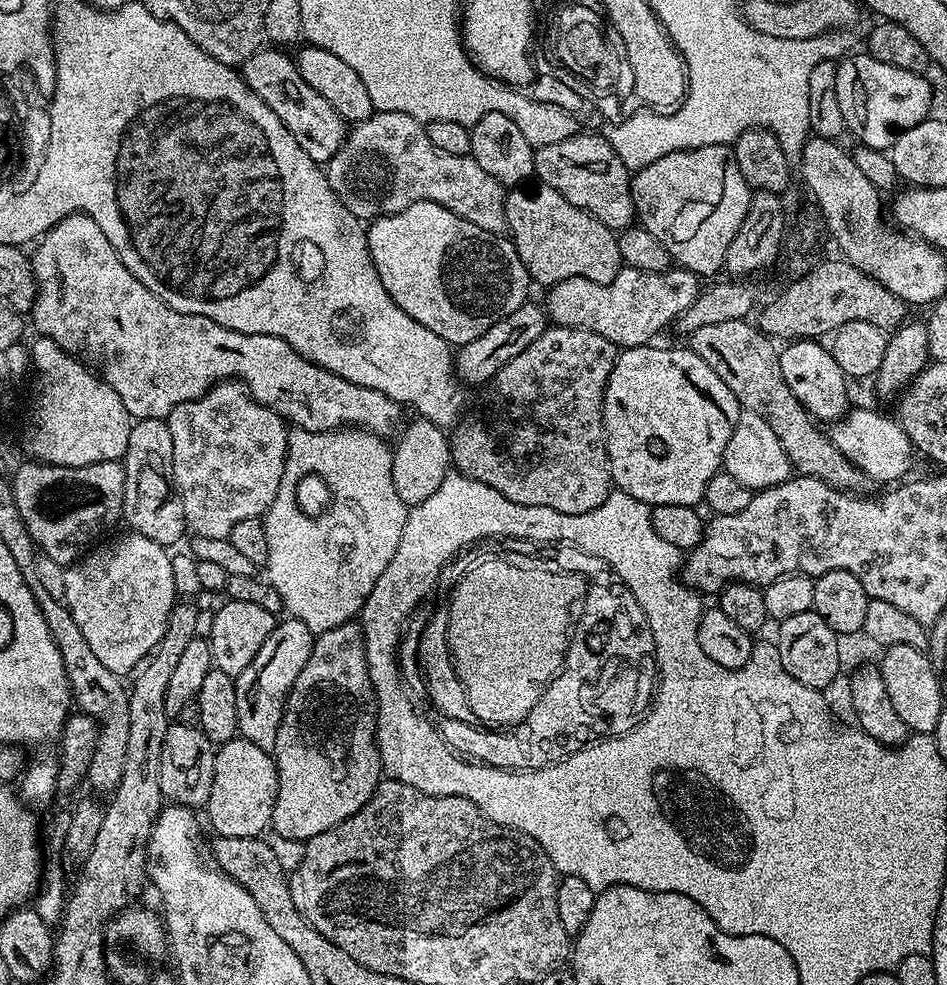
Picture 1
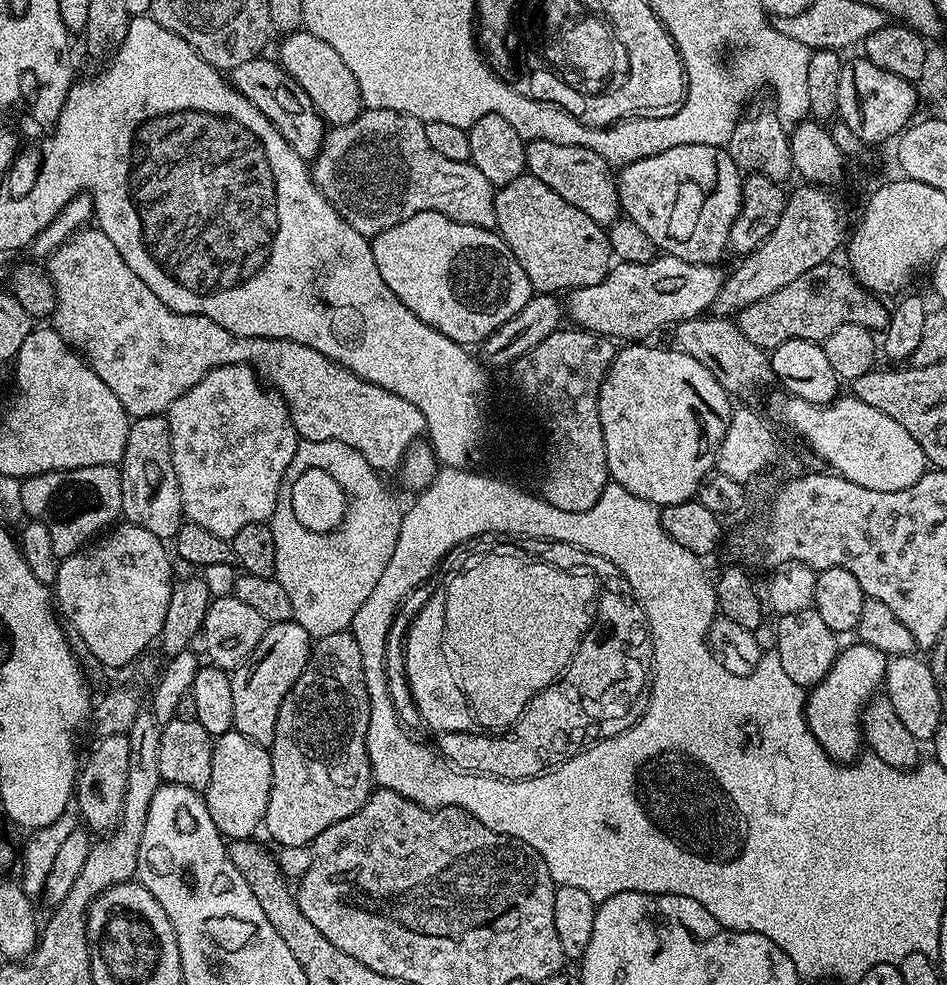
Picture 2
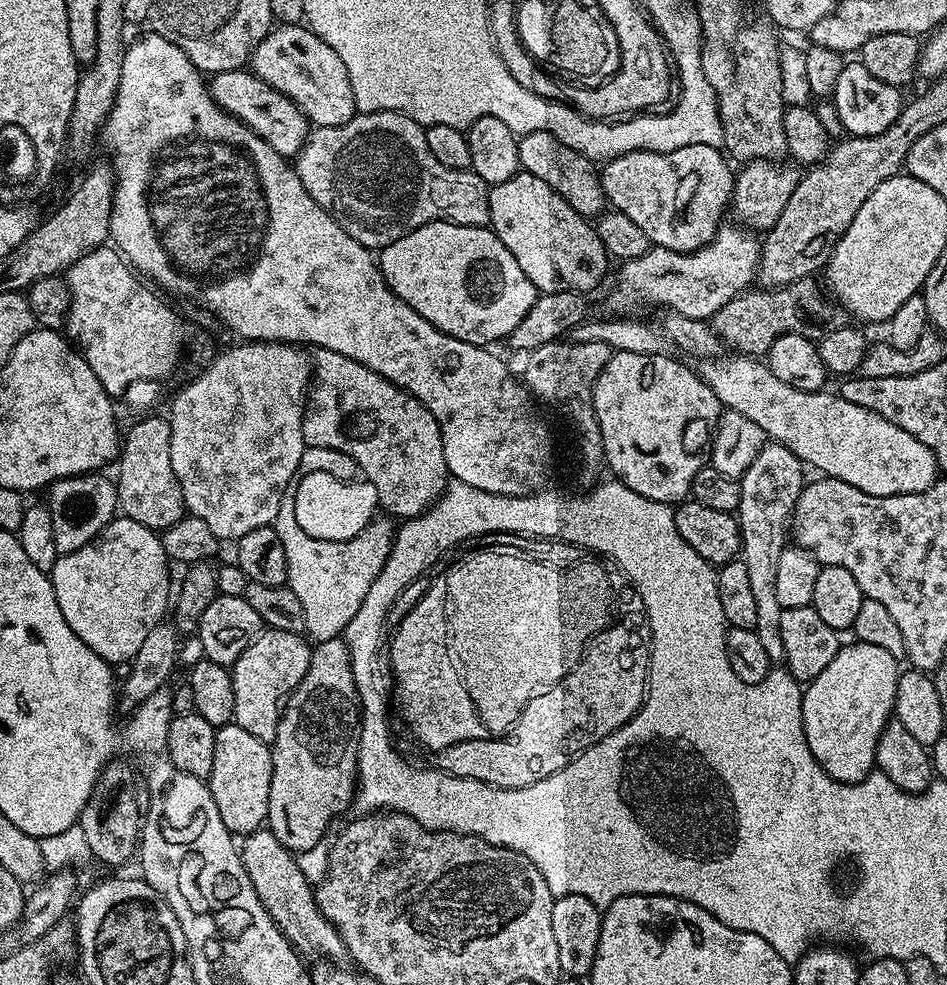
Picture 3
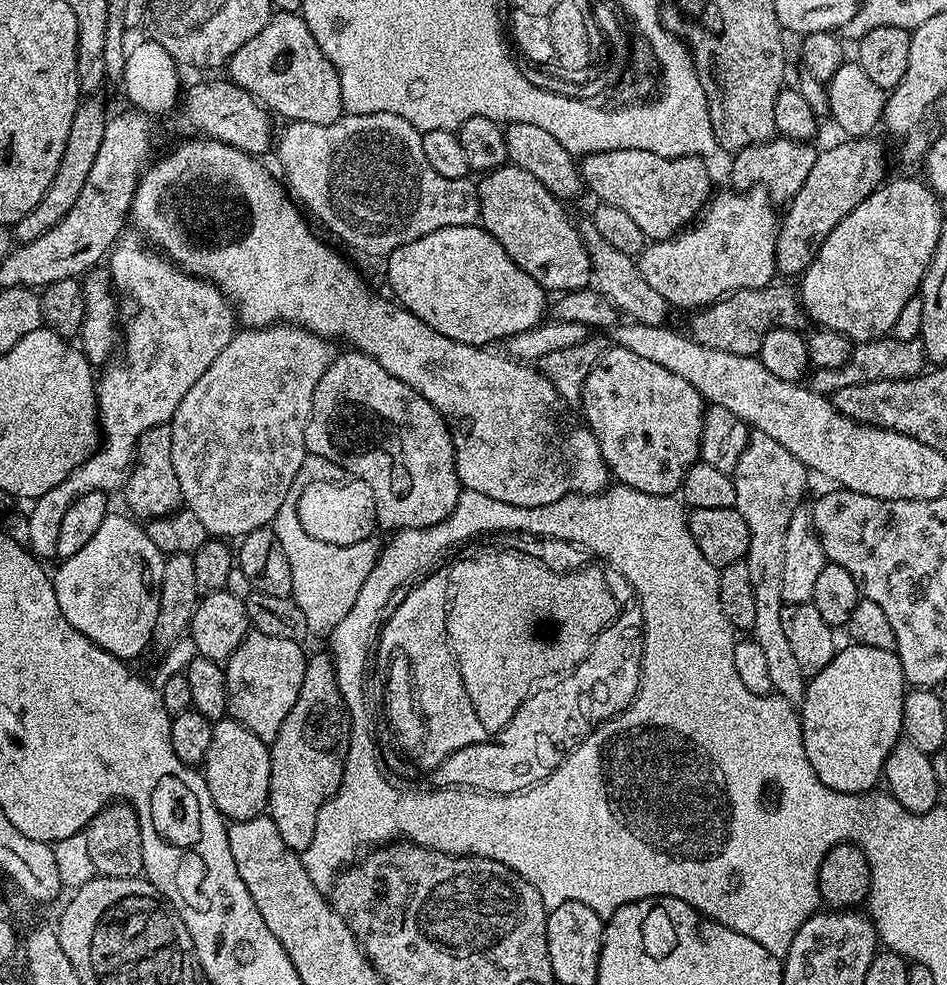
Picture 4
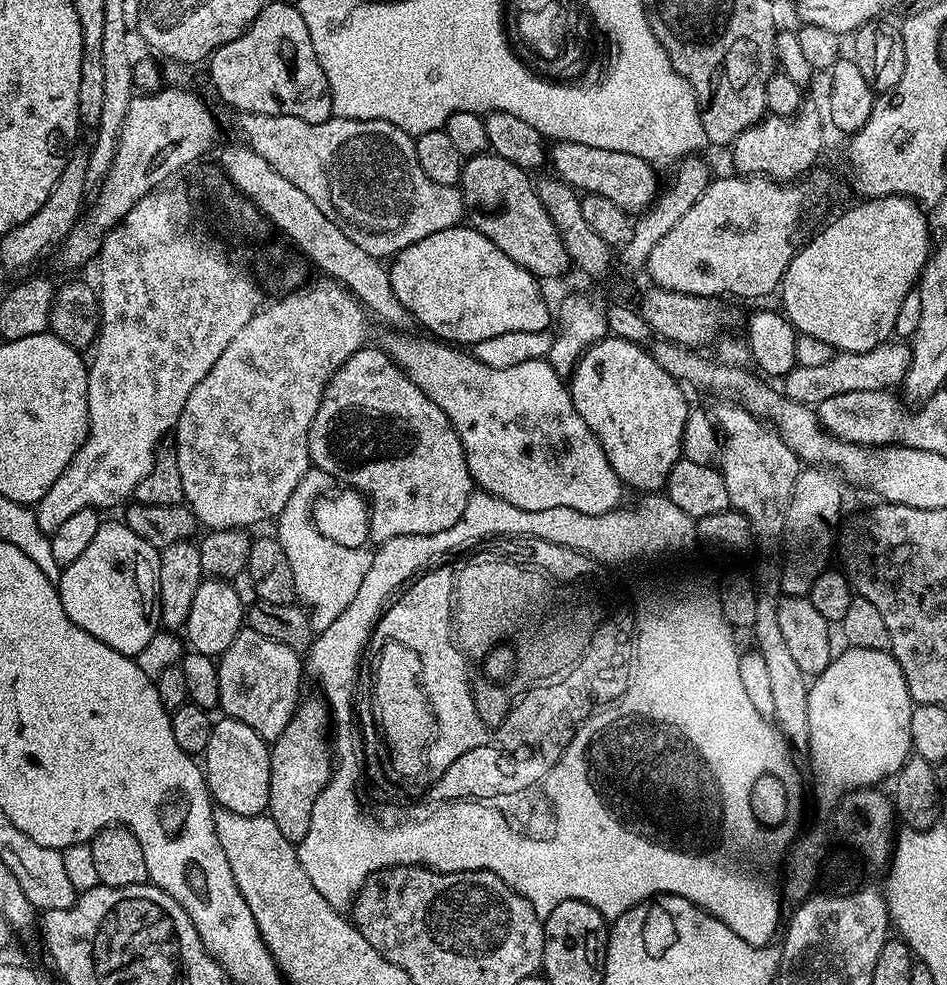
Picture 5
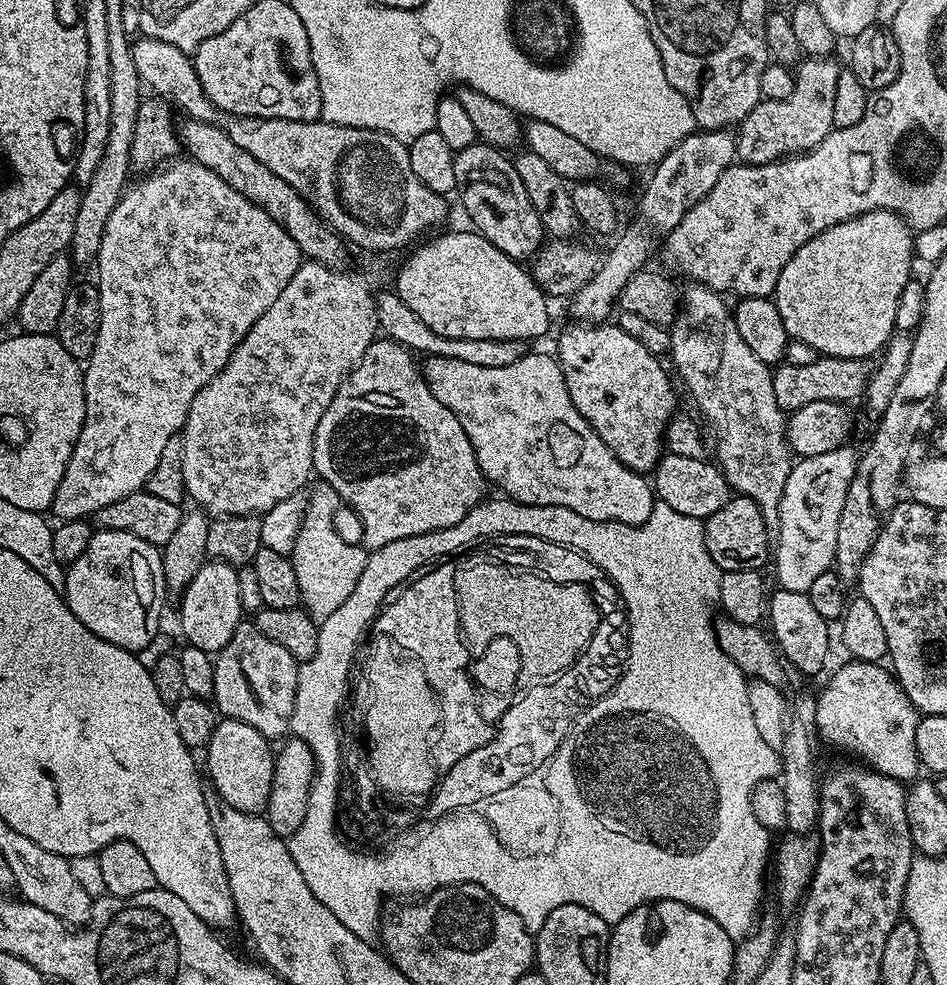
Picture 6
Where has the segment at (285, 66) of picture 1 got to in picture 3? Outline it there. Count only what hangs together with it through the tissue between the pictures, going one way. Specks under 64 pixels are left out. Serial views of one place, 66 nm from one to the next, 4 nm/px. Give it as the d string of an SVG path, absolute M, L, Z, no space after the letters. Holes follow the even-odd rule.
M230 70L217 72L211 77L212 101L236 120L245 124L272 147L278 155L292 158L304 147L310 131L310 121L304 117L302 109L290 98L286 98L274 86L258 78L251 70Z

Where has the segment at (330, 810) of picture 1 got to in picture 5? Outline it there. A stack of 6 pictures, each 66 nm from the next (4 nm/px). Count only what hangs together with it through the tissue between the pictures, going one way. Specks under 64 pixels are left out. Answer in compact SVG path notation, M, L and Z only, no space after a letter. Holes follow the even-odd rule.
M316 696L301 699L286 730L270 744L272 761L267 815L272 817L282 835L295 845L306 838L314 802L332 776L334 748L330 743L330 709L327 700Z

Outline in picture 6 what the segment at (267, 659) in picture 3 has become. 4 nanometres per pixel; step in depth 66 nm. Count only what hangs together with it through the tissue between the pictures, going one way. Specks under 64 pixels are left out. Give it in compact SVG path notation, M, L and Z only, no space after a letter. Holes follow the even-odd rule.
M241 622L234 630L234 638L230 638L224 649L215 653L212 700L221 717L246 722L246 726L254 726L258 734L262 734L270 742L276 742L276 739L279 741L289 735L299 673L297 660L283 646L278 646L278 642L270 642L270 638L266 638L266 634L262 634L255 623Z

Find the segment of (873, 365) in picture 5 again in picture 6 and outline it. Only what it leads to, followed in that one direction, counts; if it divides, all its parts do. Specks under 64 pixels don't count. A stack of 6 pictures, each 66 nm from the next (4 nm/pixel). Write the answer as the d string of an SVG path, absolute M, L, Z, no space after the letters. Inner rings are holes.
M817 355L810 366L794 366L781 363L772 373L774 395L778 406L785 414L796 412L806 402L853 402L865 395L868 379L872 377L874 368L868 360L858 358L834 358Z

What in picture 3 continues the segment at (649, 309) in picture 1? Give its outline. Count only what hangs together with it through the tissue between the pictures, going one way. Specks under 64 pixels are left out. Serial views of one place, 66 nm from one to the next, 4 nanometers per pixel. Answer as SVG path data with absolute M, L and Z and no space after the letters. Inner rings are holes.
M725 223L716 231L713 240L693 252L675 252L669 248L652 246L649 247L646 254L633 260L623 261L619 265L620 281L616 284L616 296L620 299L621 306L636 308L639 304L657 304L658 307L664 308L663 310L677 312L686 318L711 321L715 312L722 310L722 306L726 306L726 302L730 302L735 296L739 296L741 292L745 291L758 276L761 241L755 240L752 237L755 235L751 231L745 230L735 223L732 224Z

